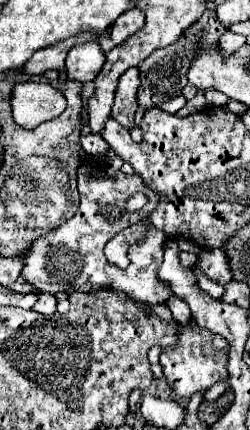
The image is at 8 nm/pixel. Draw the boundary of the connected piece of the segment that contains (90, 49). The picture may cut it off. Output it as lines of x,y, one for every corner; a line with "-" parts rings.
98,43
76,45
76,47
70,49
70,53
66,57
68,79
80,81
80,83
94,81
96,75
100,73
100,69
102,69
104,61
106,61
106,57
100,51
100,45

